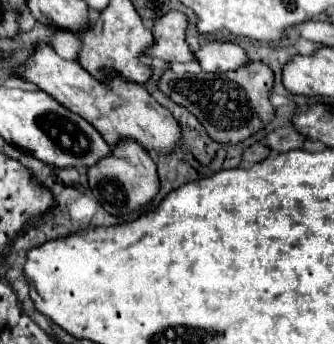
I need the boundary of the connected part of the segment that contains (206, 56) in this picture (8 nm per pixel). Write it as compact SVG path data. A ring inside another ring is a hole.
M210 42L196 52L196 60L206 72L238 70L250 62L244 48L232 42Z

